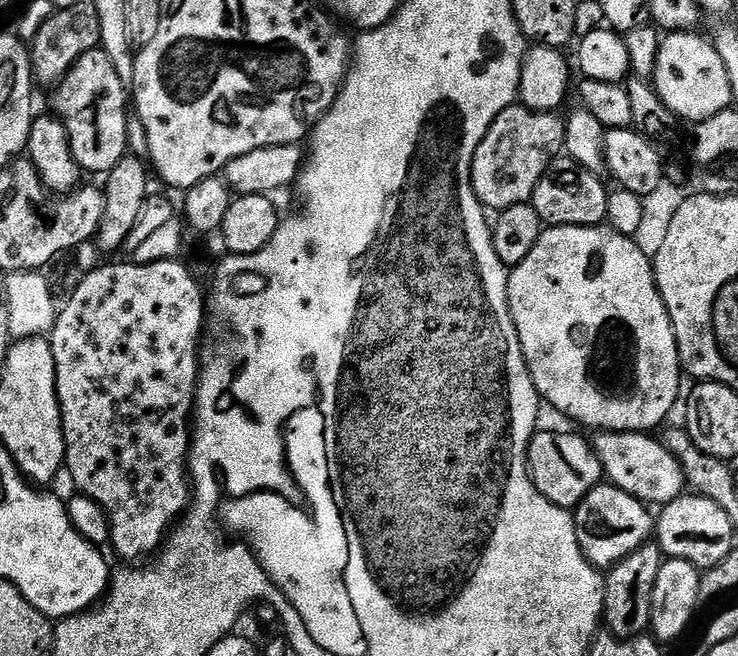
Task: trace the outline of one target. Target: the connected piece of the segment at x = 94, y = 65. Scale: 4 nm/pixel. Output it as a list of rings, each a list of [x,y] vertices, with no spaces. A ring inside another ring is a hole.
[[[103,50],[88,52],[78,57],[73,67],[55,85],[54,91],[51,111],[55,119],[64,124],[76,165],[85,173],[111,172],[129,151],[128,116],[130,120],[130,96],[126,85],[118,78],[118,70],[114,70],[114,62],[110,62]]]

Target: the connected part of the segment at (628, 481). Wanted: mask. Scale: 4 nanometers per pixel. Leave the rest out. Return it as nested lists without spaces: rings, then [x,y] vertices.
[[[600,432],[597,440],[594,440],[594,451],[601,466],[604,467],[605,477],[616,487],[621,488],[626,494],[630,494],[635,500],[641,501],[645,505],[663,506],[685,495],[686,483],[677,453],[671,452],[659,439],[656,441],[652,436],[655,435],[642,432]]]

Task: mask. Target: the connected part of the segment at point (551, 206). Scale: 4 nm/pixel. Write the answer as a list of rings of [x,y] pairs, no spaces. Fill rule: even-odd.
[[[557,158],[542,174],[530,201],[538,218],[553,228],[582,226],[594,228],[603,225],[608,218],[608,193],[593,172],[587,172],[580,164],[567,158]]]

